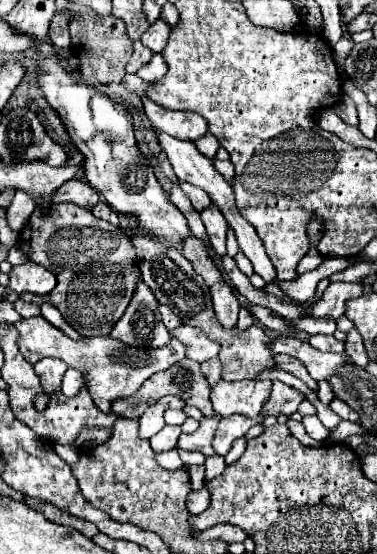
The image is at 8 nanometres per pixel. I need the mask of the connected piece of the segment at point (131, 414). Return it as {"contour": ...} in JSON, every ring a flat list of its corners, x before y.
{"contour":[[184,358,182,362,170,366,168,370,150,376,150,378,140,386,140,390,136,390,132,396,114,400,112,408,116,410,116,414,120,414,120,416,124,416,124,418,134,418,134,420,138,420,150,404,154,404,158,398,162,398,162,396,166,396,166,394,174,394,174,396,182,398,188,406,196,406,196,408,198,408,204,416,208,416,208,418,216,418,216,416,218,416,218,414,214,412,214,408,212,408,212,402,210,402,210,386,208,386,204,374,200,372,200,364,194,362,194,360,190,360,190,358]]}

